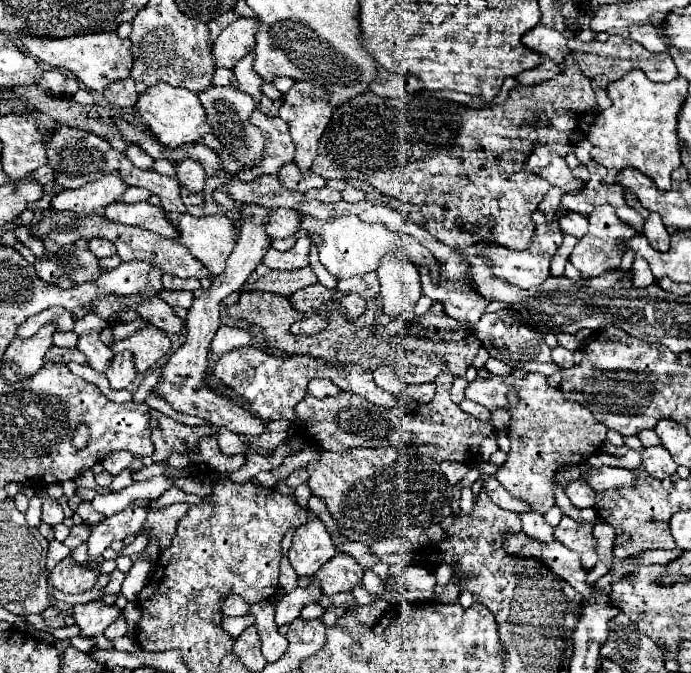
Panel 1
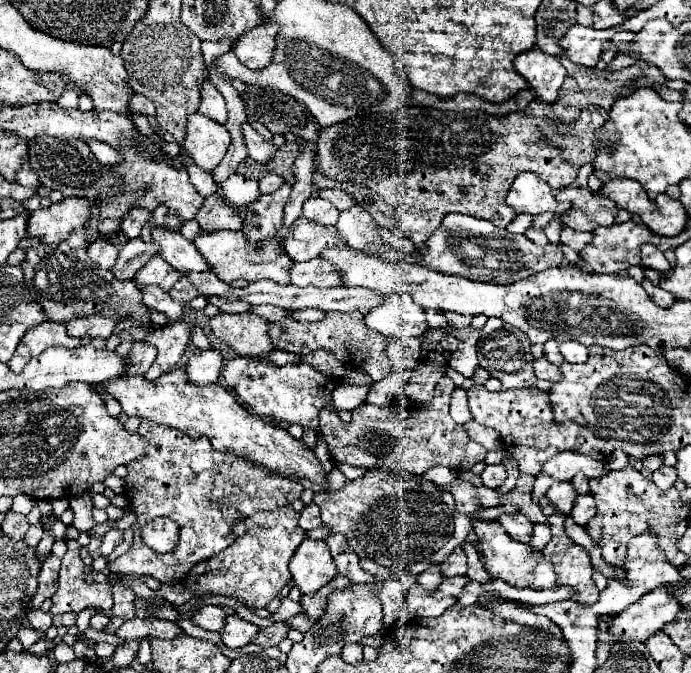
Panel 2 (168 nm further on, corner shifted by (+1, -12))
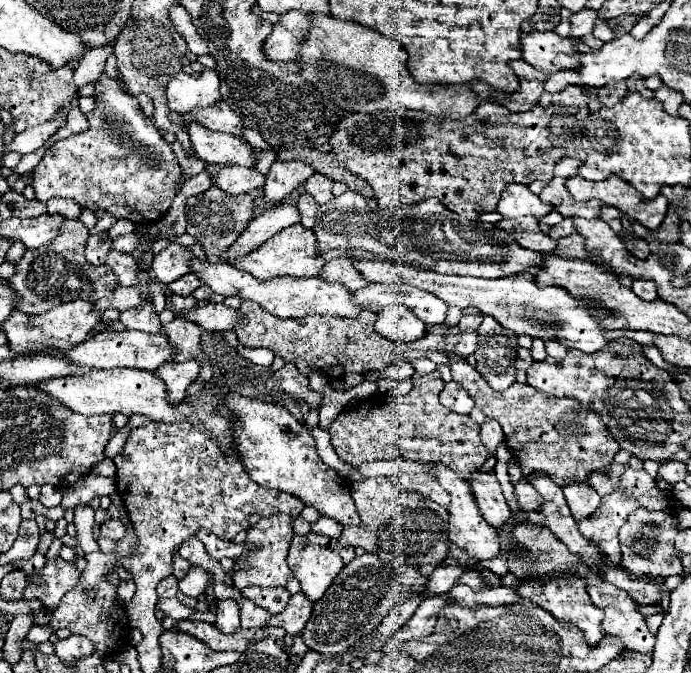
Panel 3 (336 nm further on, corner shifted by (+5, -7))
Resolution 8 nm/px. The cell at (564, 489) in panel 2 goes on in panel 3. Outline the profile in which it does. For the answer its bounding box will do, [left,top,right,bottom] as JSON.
[515,479,541,511]

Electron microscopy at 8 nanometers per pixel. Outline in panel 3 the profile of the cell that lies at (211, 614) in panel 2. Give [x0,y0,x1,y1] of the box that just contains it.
[157,597,193,621]

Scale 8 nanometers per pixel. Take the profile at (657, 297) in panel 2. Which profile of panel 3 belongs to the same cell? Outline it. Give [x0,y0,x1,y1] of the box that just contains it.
[631,279,657,301]

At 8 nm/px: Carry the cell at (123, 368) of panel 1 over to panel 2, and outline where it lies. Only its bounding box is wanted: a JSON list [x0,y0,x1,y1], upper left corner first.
[117,340,157,376]

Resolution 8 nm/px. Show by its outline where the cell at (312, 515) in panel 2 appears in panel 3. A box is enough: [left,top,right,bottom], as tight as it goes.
[311,515,341,539]

